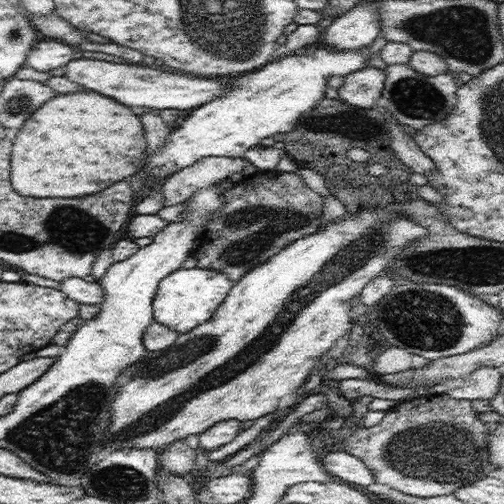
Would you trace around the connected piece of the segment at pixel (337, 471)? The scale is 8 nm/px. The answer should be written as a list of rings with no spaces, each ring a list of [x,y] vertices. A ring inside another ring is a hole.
[[[333,449],[322,461],[325,470],[337,481],[364,487],[375,482],[372,472],[364,465],[364,461],[360,461],[345,451]]]

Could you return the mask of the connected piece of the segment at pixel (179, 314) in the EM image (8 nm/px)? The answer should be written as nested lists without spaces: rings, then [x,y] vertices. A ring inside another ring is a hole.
[[[180,268],[160,281],[153,302],[153,317],[178,333],[190,332],[212,318],[233,282],[223,272],[206,268]]]

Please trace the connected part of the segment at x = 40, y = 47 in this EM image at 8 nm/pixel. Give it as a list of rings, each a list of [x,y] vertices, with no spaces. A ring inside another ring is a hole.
[[[60,40],[40,41],[30,49],[24,66],[40,72],[49,72],[54,68],[66,66],[74,59],[74,47]]]

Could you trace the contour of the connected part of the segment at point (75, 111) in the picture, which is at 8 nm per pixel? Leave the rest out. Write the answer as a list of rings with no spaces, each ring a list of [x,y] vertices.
[[[98,92],[54,96],[36,110],[12,148],[12,186],[22,196],[76,198],[96,194],[136,174],[145,164],[147,144],[140,116]]]

